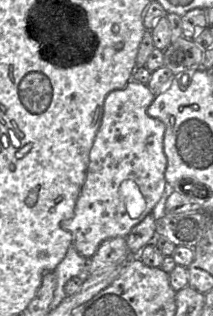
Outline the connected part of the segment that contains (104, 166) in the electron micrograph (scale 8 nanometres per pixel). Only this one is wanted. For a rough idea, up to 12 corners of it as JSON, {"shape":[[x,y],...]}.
{"shape":[[155,97],[105,98],[74,215],[87,259],[155,211],[167,167]]}

